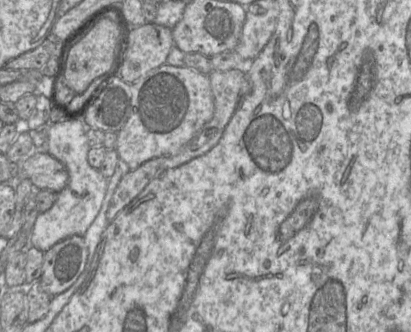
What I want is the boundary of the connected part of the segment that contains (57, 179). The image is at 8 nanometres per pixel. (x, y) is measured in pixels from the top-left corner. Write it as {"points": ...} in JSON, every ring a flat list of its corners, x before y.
{"points":[[36,149,16,165,18,179,27,178,40,190,58,193,66,187,69,180,64,164,46,151]]}

